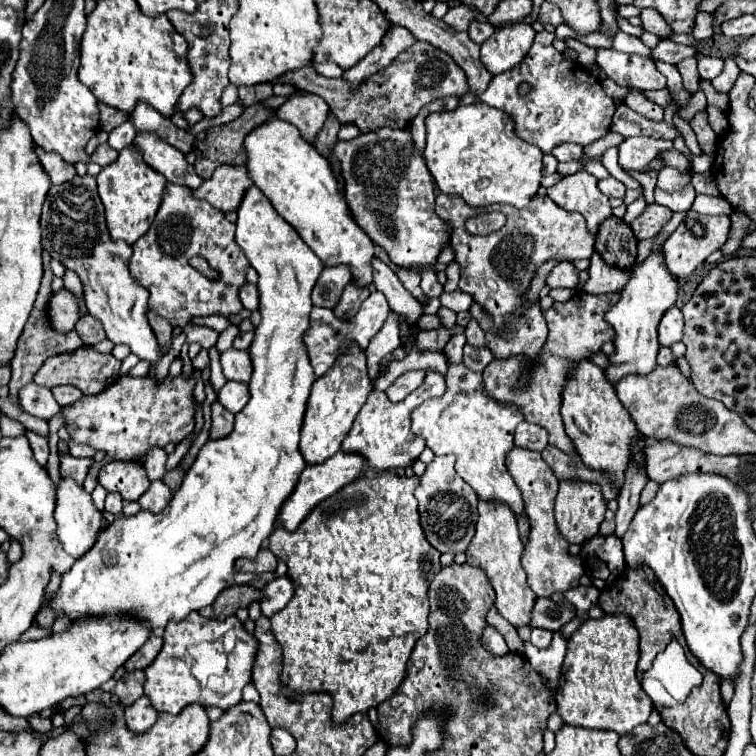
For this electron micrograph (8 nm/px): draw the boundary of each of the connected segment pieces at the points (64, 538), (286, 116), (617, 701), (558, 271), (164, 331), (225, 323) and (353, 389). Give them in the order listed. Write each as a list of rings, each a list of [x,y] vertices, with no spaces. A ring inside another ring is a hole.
[[[72,479],[60,481],[60,487],[58,487],[58,493],[56,493],[54,519],[58,523],[58,539],[64,547],[64,551],[68,555],[72,555],[74,559],[84,557],[84,553],[88,553],[88,549],[92,549],[92,545],[96,543],[96,537],[100,533],[102,513],[92,503],[92,497],[82,487],[78,487]]]
[[[294,91],[288,101],[276,111],[276,115],[292,125],[296,125],[302,133],[302,137],[306,141],[314,141],[314,137],[318,135],[318,131],[322,129],[326,117],[328,117],[328,103],[316,95],[316,93],[308,93],[308,91]]]
[[[626,615],[586,619],[582,627],[570,635],[568,653],[562,665],[564,685],[560,685],[556,701],[564,723],[586,729],[614,731],[620,737],[646,723],[654,707],[636,679],[636,663],[638,631]]]
[[[560,261],[554,271],[548,275],[546,285],[550,289],[560,289],[560,287],[576,287],[578,285],[578,271],[572,267],[570,261]]]
[[[148,311],[148,319],[150,319],[152,331],[156,333],[156,339],[160,341],[164,351],[170,351],[170,347],[172,347],[172,325],[152,311]]]
[[[222,315],[198,317],[198,318],[194,318],[190,323],[194,323],[195,325],[204,325],[210,327],[215,331],[217,331],[218,333],[221,333],[230,325],[232,325],[231,322]]]
[[[352,343],[344,351],[344,355],[340,355],[334,361],[332,369],[322,377],[318,377],[312,385],[300,433],[300,453],[304,455],[306,463],[310,465],[324,463],[328,457],[340,451],[340,445],[370,391],[372,391],[372,379],[366,369],[366,351],[360,349],[356,343]]]

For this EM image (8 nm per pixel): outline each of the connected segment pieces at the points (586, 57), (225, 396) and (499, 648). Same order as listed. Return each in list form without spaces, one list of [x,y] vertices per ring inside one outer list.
[[[573,38],[566,39],[565,43],[568,48],[571,48],[578,53],[581,59],[581,60],[578,60],[578,63],[580,63],[582,66],[588,68],[595,63],[595,59],[596,59],[595,48],[589,47]]]
[[[228,381],[220,391],[218,391],[218,401],[230,411],[230,413],[238,413],[246,403],[248,403],[250,395],[248,395],[248,385],[246,383],[236,383],[236,381]]]
[[[486,627],[484,635],[482,635],[482,645],[494,653],[494,655],[504,655],[508,653],[508,645],[504,641],[504,637],[494,629],[494,627]]]

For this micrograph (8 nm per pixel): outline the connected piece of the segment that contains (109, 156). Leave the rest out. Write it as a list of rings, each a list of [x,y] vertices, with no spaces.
[[[100,143],[100,145],[96,147],[96,151],[92,153],[92,161],[98,163],[100,167],[110,165],[112,161],[116,161],[116,157],[118,157],[118,151],[112,149],[108,143]]]

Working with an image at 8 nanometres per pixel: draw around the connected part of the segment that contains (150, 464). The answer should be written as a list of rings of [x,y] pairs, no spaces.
[[[162,447],[150,449],[150,451],[146,453],[144,467],[146,467],[146,473],[148,473],[148,479],[150,479],[150,481],[156,481],[156,479],[162,479],[162,477],[164,477],[166,459],[168,459],[168,453],[166,453]]]

